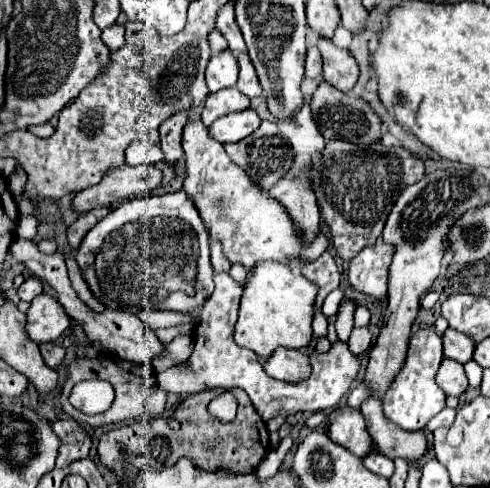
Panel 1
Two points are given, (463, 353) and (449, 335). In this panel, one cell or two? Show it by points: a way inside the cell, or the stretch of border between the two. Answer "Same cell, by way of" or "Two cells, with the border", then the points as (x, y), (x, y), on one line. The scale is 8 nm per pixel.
Same cell, by way of (465, 353)

